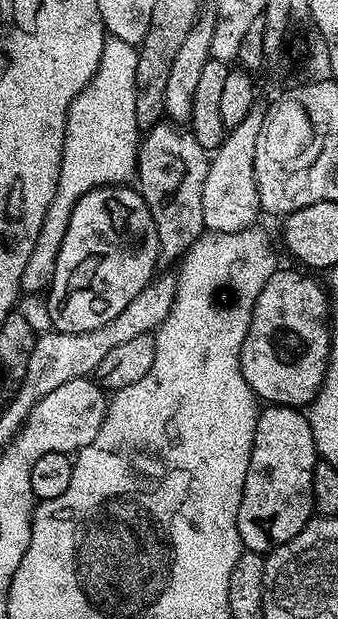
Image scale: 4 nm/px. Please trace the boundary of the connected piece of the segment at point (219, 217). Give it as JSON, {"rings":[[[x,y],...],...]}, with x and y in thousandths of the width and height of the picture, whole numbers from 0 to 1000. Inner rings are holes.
{"rings":[[[749,173],[740,186],[704,199],[666,220],[663,228],[624,249],[609,296],[598,302],[598,347],[607,372],[678,376],[749,368],[760,362],[757,344],[772,342],[751,289],[751,237],[763,231],[763,212],[775,212],[781,183]]]}

